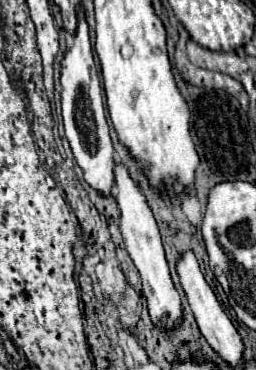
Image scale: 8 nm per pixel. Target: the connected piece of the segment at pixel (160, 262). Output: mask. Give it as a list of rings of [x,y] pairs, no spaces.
[[[115,163],[115,199],[117,199],[117,207],[119,207],[119,229],[121,229],[121,235],[125,241],[125,249],[141,275],[143,295],[147,297],[151,321],[155,325],[177,325],[179,317],[183,313],[183,307],[181,307],[179,293],[175,291],[171,275],[169,275],[157,221],[151,213],[151,207],[139,187],[139,183],[129,175],[129,169],[123,163]]]

